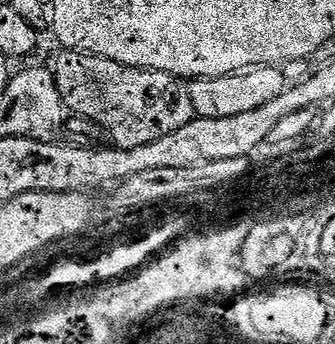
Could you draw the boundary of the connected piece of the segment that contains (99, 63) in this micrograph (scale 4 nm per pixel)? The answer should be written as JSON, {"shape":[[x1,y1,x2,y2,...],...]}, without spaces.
{"shape":[[65,50,64,56,54,66,58,93,69,112,77,111,85,115,92,123,108,130,108,135,117,147,141,147,150,145,186,125,196,115,192,104,192,93,187,86,183,87,177,76,165,71,152,71,149,67,126,67,98,55,89,55,79,51]]}

